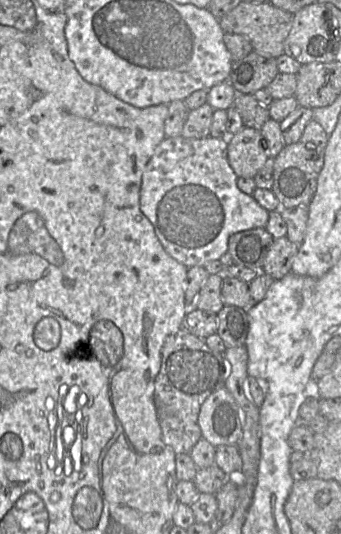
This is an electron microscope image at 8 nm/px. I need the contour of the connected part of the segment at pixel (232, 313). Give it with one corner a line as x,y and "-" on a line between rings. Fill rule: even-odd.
226,306
217,314
217,335
221,337
228,348
243,346
249,331
247,308

